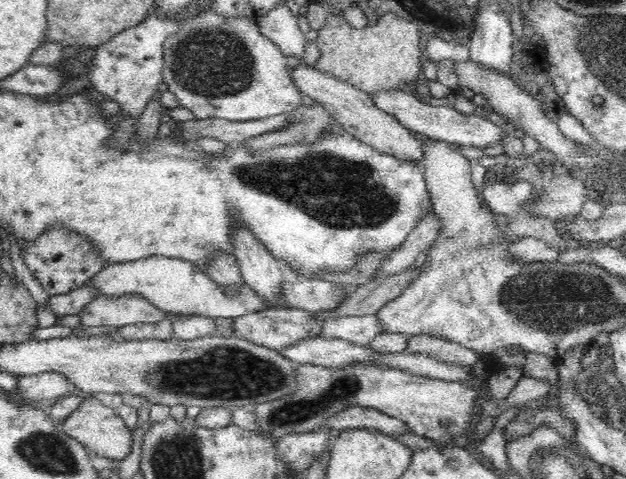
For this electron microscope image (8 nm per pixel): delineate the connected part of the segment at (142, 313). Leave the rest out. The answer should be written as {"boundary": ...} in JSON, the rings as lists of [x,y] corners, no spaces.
{"boundary":[[[140,295],[98,296],[79,313],[82,325],[114,328],[137,323],[160,323],[168,313]]]}

